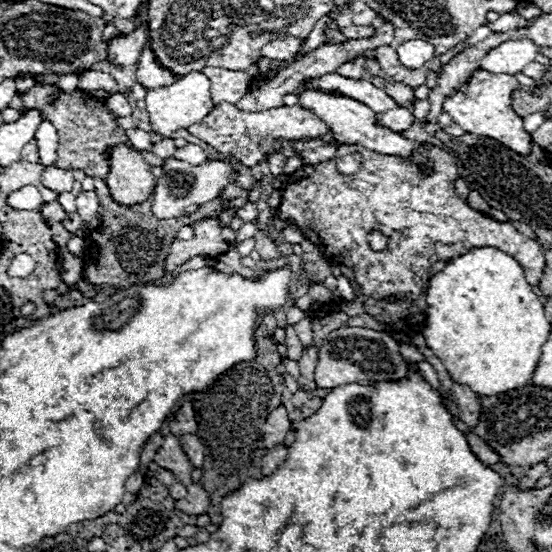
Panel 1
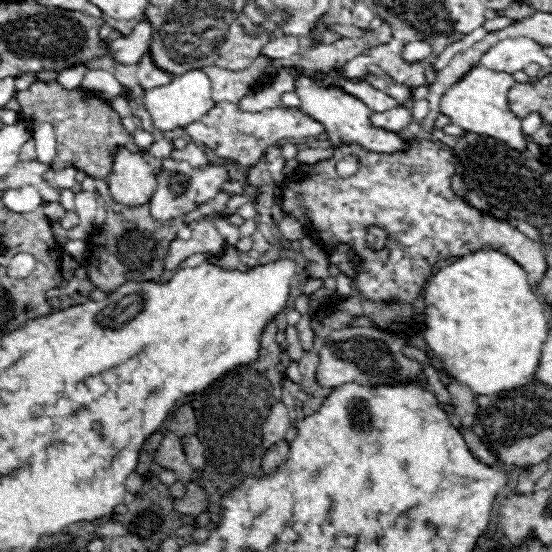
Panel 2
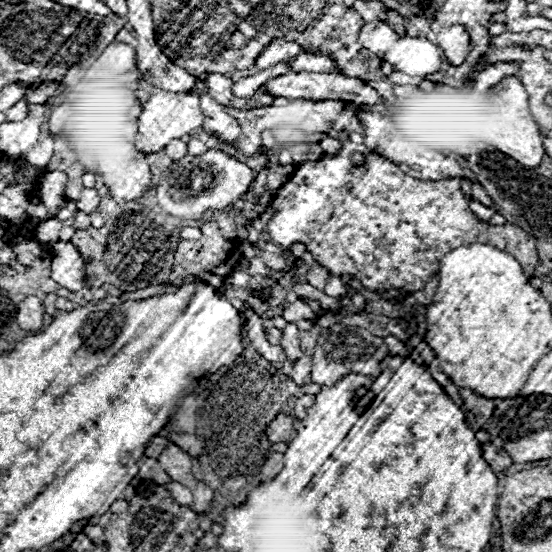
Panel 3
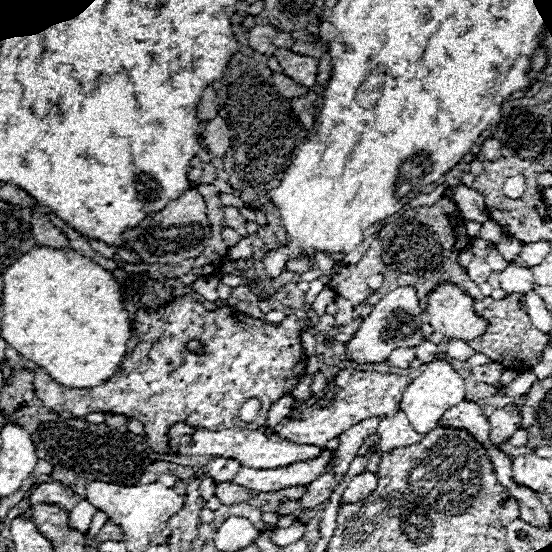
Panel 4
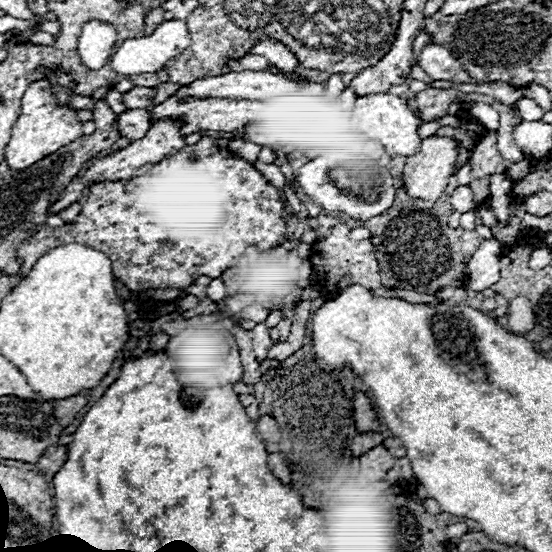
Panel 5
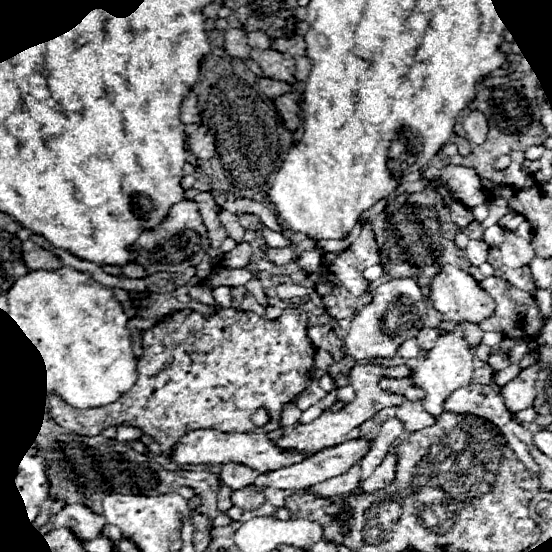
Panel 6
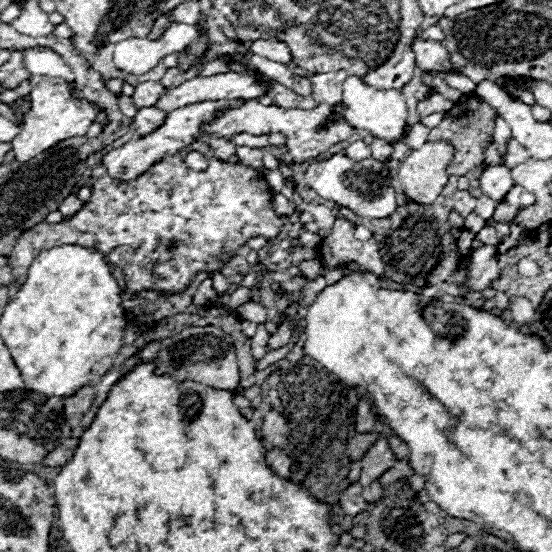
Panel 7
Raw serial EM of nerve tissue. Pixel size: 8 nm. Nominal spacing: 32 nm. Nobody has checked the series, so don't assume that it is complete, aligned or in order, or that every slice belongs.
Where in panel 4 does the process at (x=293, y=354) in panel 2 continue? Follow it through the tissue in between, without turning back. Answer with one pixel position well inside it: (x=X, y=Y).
(x=232, y=218)

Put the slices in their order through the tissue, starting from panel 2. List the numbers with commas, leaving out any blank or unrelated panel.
2, 1, 4, 7, 6, 3, 5

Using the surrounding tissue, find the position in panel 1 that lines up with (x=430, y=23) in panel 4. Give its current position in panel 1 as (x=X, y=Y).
(x=36, y=449)

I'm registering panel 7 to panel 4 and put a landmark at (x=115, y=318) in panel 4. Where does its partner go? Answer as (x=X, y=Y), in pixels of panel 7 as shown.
(x=110, y=300)

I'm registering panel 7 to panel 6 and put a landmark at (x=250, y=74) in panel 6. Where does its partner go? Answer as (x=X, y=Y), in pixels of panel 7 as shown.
(x=349, y=466)

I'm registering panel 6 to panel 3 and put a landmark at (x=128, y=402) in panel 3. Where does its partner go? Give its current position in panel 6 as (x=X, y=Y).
(x=346, y=95)

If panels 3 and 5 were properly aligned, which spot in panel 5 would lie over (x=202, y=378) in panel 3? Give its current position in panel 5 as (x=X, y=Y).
(x=349, y=378)

